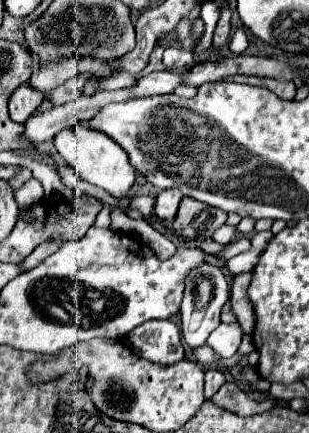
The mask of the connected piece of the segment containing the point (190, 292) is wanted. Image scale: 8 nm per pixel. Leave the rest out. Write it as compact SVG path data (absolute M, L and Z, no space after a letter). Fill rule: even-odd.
M202 262L198 268L192 268L186 276L186 288L184 288L184 298L182 298L182 308L180 308L180 330L182 338L190 348L206 344L206 338L214 328L220 324L220 314L224 304L230 300L230 280L218 268L216 264Z

